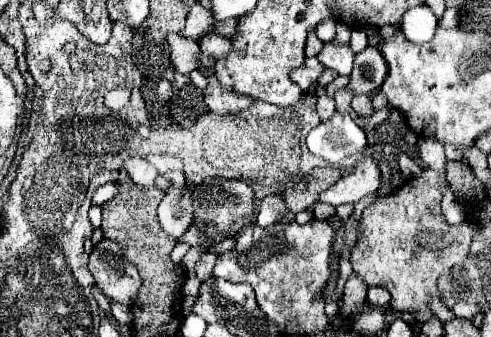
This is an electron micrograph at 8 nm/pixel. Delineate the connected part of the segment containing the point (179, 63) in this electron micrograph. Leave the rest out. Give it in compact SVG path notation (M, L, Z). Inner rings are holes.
M169 34L167 44L171 48L171 64L177 72L189 74L197 68L199 44L195 40L187 40L181 34Z

